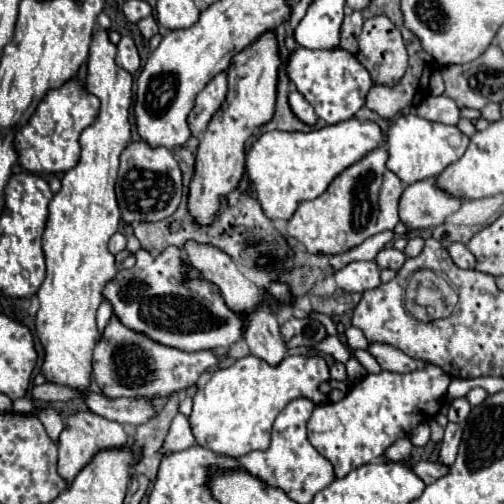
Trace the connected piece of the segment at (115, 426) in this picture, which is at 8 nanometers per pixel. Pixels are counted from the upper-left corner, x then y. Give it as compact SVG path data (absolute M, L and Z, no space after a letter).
M90 410L74 412L66 416L66 426L58 438L58 474L70 484L74 476L90 462L90 458L104 448L126 446L126 434L118 422L102 418Z

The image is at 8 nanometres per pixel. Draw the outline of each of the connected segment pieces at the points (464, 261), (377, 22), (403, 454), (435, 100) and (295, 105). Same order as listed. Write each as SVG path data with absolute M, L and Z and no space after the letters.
M452 242L452 244L448 246L448 254L450 254L452 262L454 262L458 268L474 268L474 264L476 264L472 252L470 252L464 244L460 244L460 242Z
M374 16L374 18L368 18L364 22L364 28L358 36L358 54L356 54L356 58L370 72L372 82L374 84L384 84L384 86L398 84L402 80L406 68L408 68L408 52L406 52L402 34L386 16Z
M400 438L386 450L386 458L392 462L402 462L410 456L410 450L412 450L412 442L408 438Z
M428 96L420 102L418 114L430 122L442 122L442 124L456 124L460 118L460 108L452 98L446 96Z
M290 92L290 96L288 96L288 104L290 104L290 108L292 108L292 112L294 112L294 116L300 120L300 122L304 122L304 124L308 124L308 126L314 126L316 124L316 112L314 112L314 108L308 104L308 100L304 100L304 96L300 94L300 92Z

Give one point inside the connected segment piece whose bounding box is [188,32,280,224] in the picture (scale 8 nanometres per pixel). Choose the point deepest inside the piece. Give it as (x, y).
(219, 168)

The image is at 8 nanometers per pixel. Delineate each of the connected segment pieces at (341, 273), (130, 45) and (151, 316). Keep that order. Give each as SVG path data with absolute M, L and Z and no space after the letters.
M350 262L336 272L336 284L346 292L366 292L380 286L380 268L374 262Z
M122 36L122 40L118 42L118 54L116 54L116 64L124 70L128 70L130 74L134 74L140 68L140 56L138 50L134 46L134 40L130 36Z
M174 246L156 258L146 252L136 252L132 270L118 270L106 284L102 296L112 304L118 320L134 332L186 352L230 348L242 338L242 316L234 314L222 300L220 290L204 280L200 272L182 260L182 252Z

